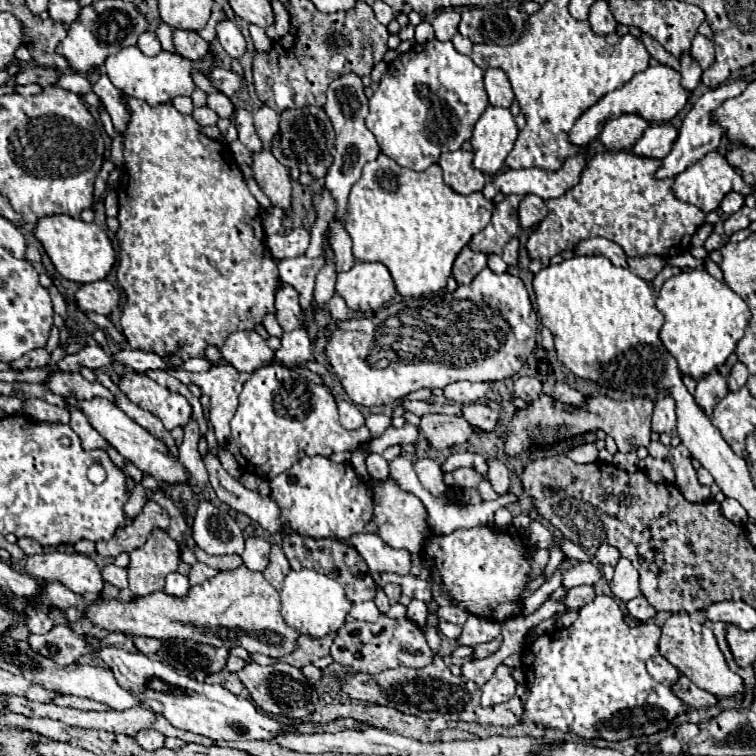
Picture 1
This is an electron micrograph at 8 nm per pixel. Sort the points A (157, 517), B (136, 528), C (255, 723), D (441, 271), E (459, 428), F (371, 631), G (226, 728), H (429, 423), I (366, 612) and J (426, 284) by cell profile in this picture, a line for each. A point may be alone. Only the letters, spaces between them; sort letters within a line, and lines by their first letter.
A B
C G
D J
E H
F
I

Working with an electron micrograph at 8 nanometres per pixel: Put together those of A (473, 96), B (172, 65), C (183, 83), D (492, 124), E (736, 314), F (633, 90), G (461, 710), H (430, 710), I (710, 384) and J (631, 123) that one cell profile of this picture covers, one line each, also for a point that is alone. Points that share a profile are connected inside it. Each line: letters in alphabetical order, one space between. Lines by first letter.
A
B C
D
E
F
G H
I
J

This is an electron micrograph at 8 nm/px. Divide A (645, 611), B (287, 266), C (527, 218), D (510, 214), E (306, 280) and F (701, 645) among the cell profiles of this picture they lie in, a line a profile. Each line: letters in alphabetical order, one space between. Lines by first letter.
A
B E
C
D
F

